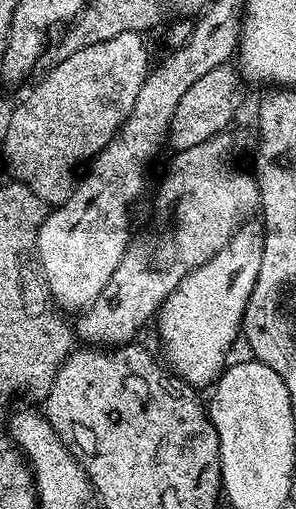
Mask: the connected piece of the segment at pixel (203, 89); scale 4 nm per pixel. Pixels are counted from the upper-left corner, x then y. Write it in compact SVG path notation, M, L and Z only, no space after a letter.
M224 64L199 78L183 98L179 98L179 106L175 106L175 114L169 123L167 144L173 152L191 150L191 146L199 146L199 142L207 142L213 136L222 135L225 128L237 116L241 108L241 87L243 81L236 67Z

